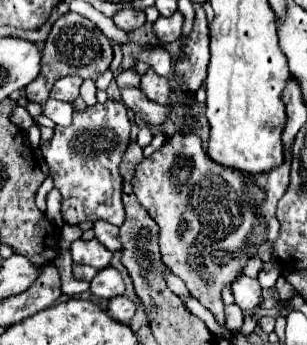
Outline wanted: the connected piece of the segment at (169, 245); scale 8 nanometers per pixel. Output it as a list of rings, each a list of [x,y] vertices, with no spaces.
[[[176,133],[160,151],[136,167],[134,193],[160,225],[160,251],[168,269],[180,277],[190,293],[212,311],[222,329],[226,329],[222,289],[230,287],[242,275],[250,257],[260,255],[262,263],[276,263],[274,241],[280,235],[276,203],[288,187],[290,157],[280,169],[262,175],[224,169],[202,151],[196,133]]]

